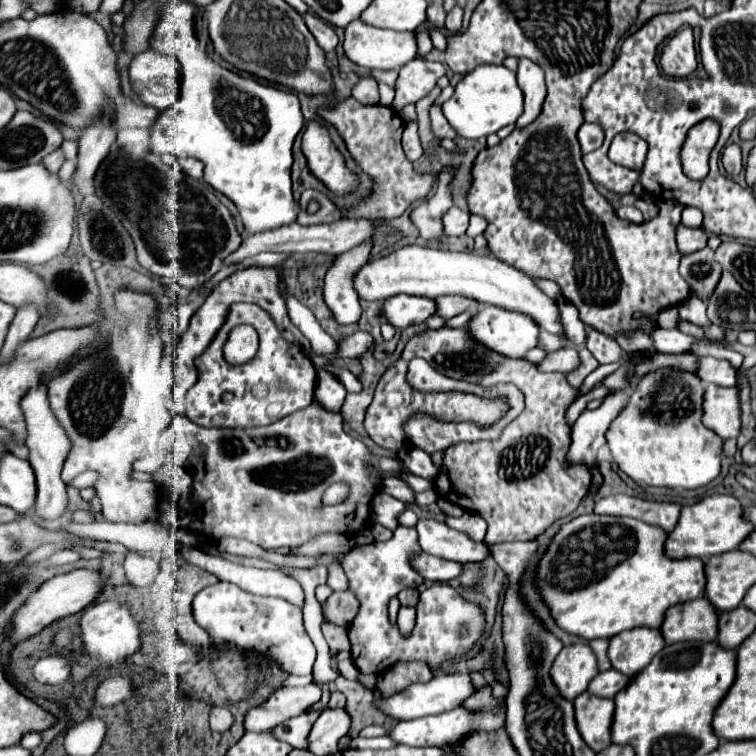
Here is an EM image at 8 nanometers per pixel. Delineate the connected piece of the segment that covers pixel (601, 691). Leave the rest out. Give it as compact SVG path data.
M614 668L612 670L606 670L606 672L600 672L590 684L588 684L588 692L596 694L596 696L616 696L626 684L630 682L628 676L616 672Z

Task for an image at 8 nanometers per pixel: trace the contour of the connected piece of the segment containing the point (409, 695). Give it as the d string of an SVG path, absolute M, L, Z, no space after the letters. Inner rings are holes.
M438 674L430 682L410 684L402 692L396 692L396 694L392 694L388 698L386 696L374 698L372 704L380 712L384 712L386 716L390 716L390 718L396 718L396 720L412 720L412 718L422 718L422 716L430 716L430 714L450 712L464 698L468 698L470 692L472 692L472 682L470 682L468 674Z

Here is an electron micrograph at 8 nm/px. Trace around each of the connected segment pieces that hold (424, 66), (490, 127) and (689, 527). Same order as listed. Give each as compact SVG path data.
M416 58L404 64L398 72L396 98L392 108L398 112L402 106L418 102L436 86L436 80L444 74L446 74L446 68L440 62L426 62L422 58Z
M476 66L454 86L454 94L442 104L442 112L448 124L462 138L486 138L506 124L514 124L516 118L522 114L522 92L516 84L516 74L504 66Z
M712 494L704 500L684 506L680 512L680 520L676 528L666 538L666 556L668 558L700 558L708 560L714 554L724 554L730 550L736 550L738 544L754 530L754 526L746 520L742 520L742 506L734 496L722 496Z

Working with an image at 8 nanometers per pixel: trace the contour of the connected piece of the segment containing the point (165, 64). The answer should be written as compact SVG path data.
M146 50L132 60L130 82L140 100L160 112L168 110L180 94L176 60L160 56L152 50Z

